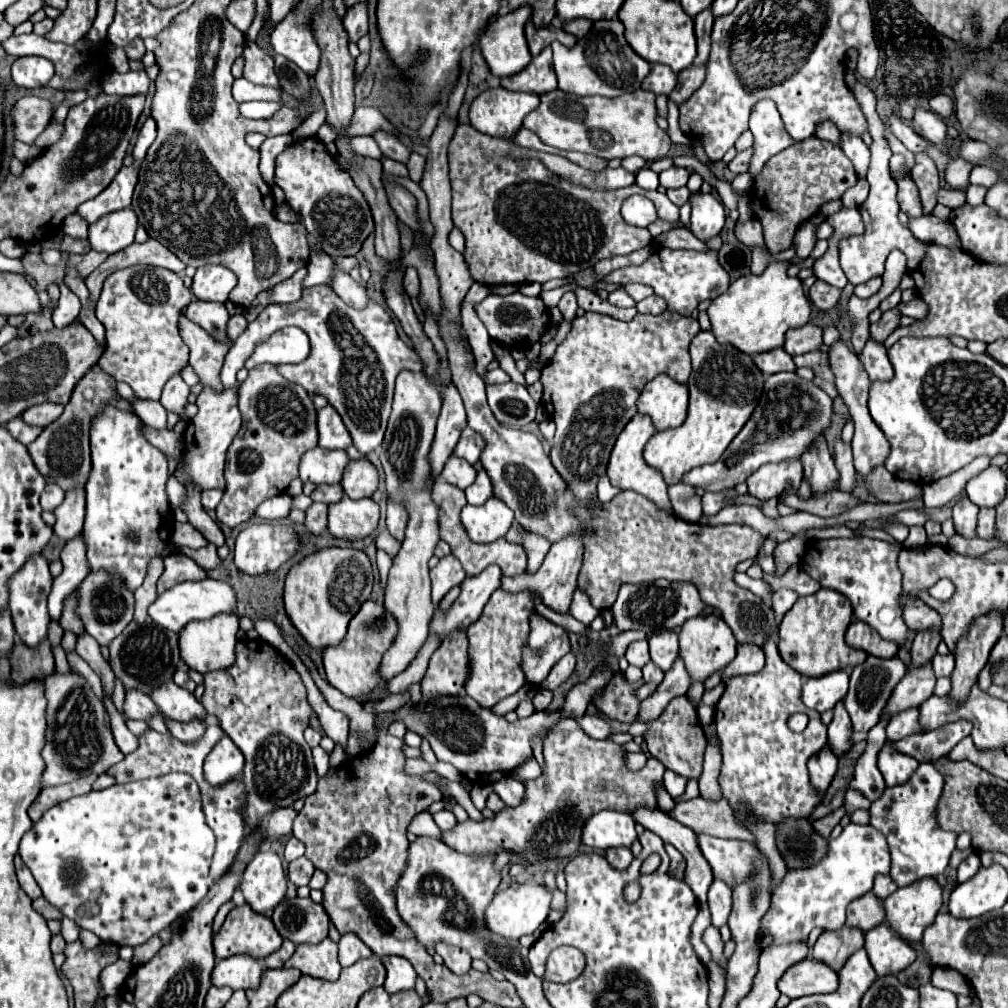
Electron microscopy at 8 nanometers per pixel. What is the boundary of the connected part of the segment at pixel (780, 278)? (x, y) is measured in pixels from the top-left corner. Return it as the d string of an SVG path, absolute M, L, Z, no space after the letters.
M788 262L770 264L760 276L746 274L734 280L724 294L708 306L712 332L716 340L728 342L746 354L758 354L784 346L786 332L790 328L804 326L810 320L810 300L802 290L800 278L786 274Z

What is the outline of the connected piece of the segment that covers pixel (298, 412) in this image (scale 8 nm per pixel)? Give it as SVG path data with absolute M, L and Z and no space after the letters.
M272 364L256 366L238 388L238 406L242 428L228 448L226 490L216 508L218 522L234 528L250 520L256 506L266 498L280 494L298 476L300 456L318 446L316 410L310 394L284 382Z

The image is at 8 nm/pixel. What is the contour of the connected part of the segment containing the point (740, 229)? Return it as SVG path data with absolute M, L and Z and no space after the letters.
M750 219L744 223L737 222L735 234L740 242L744 242L748 248L752 246L764 246L763 227L757 219Z

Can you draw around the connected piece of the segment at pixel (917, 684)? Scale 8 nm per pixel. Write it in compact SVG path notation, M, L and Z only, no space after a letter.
M922 666L916 670L908 670L908 674L898 682L896 690L892 692L892 698L882 710L882 716L896 716L902 710L918 708L920 702L928 700L932 696L936 684L936 676L932 674L932 666Z

